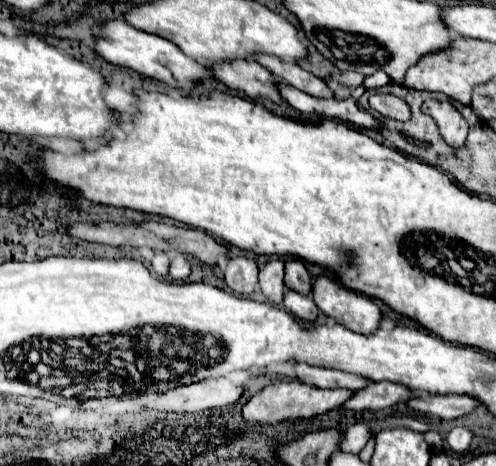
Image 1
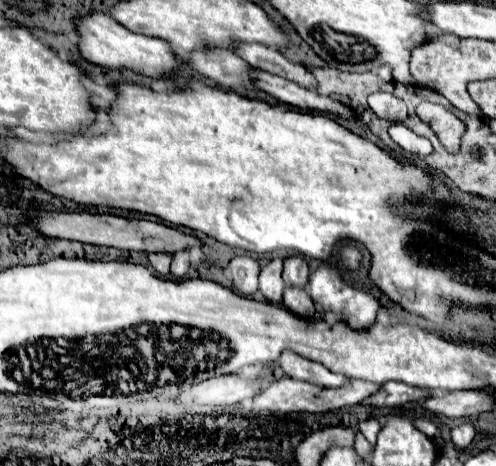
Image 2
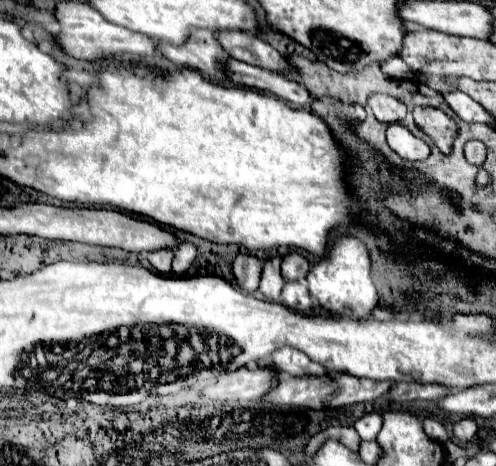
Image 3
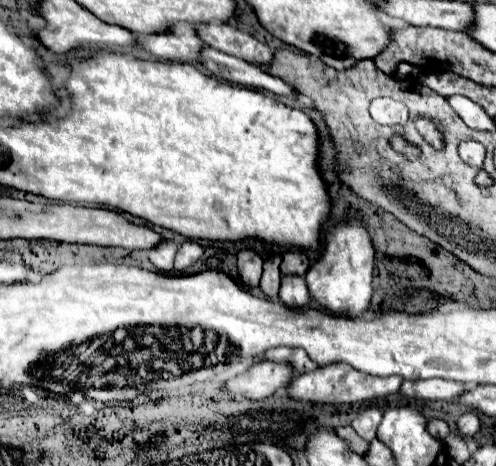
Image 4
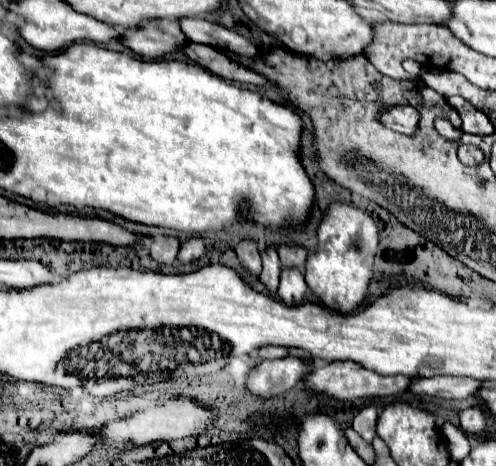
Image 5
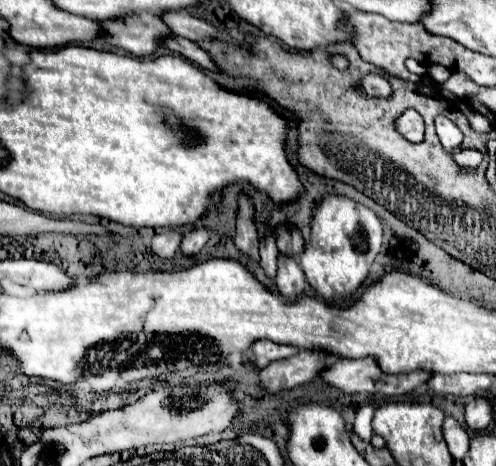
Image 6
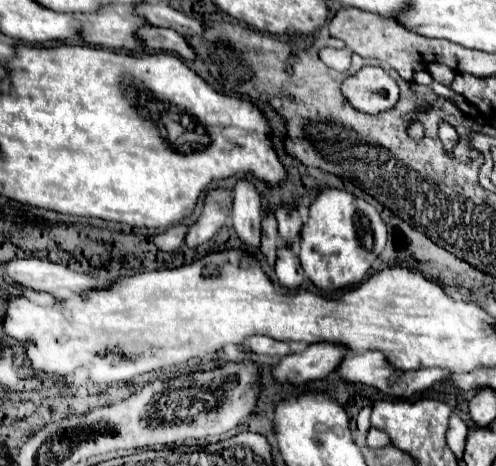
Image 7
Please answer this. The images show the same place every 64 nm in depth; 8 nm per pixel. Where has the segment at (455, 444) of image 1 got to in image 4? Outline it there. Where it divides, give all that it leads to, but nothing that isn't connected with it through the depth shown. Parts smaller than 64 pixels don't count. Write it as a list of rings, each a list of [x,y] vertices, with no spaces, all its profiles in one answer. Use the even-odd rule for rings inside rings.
[[[472,412],[462,414],[456,424],[458,424],[458,432],[460,432],[462,436],[474,436],[474,434],[478,432],[478,428],[480,428],[480,420],[478,420],[478,416],[472,414]]]

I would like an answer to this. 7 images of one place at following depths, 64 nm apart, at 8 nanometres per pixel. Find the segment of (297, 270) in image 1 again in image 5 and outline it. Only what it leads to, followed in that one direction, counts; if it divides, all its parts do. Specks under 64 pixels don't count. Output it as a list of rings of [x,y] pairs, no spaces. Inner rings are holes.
[[[282,244],[278,248],[278,254],[280,254],[280,260],[282,260],[282,266],[284,268],[298,268],[302,270],[304,264],[306,264],[306,250],[300,248],[300,246],[288,246],[288,244]]]

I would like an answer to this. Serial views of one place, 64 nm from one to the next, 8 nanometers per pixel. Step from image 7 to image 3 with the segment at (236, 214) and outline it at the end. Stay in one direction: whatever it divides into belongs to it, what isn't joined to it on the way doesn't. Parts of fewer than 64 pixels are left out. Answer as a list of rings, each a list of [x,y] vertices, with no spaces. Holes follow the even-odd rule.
[[[240,254],[232,262],[232,274],[236,278],[238,288],[242,288],[244,292],[256,292],[262,274],[262,264],[252,254]]]

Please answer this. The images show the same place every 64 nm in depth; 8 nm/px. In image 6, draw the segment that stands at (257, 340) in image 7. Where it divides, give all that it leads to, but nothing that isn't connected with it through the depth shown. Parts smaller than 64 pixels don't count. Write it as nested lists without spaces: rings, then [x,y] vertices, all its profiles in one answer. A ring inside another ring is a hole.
[[[256,342],[256,344],[252,346],[252,350],[254,350],[254,354],[256,354],[258,360],[266,358],[268,362],[280,360],[280,358],[286,358],[286,356],[292,356],[292,354],[296,352],[296,350],[292,350],[290,346],[280,346],[280,344],[276,344],[276,342]]]

